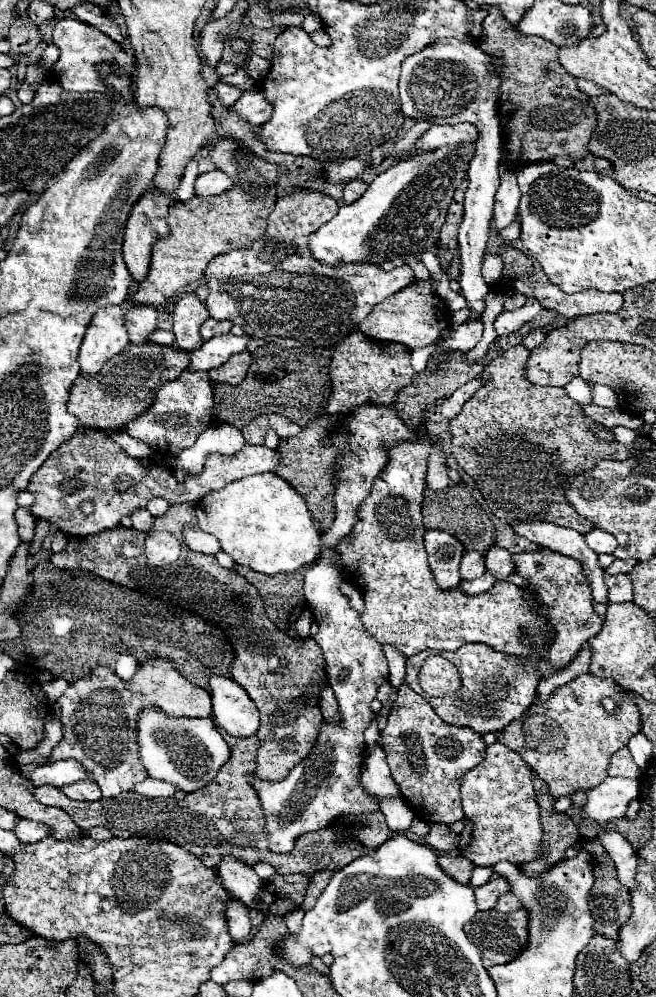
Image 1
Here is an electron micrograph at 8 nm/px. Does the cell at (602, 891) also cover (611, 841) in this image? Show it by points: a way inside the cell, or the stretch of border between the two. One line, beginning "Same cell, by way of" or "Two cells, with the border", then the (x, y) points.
Two cells, with the border (595, 838), (609, 853), (610, 859), (614, 861), (620, 883), (631, 890)

